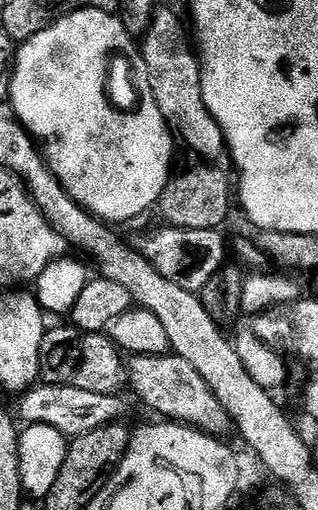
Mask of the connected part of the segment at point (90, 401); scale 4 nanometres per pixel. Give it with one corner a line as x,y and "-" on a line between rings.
37,384
31,390
24,391
20,402
19,417
28,424
46,424
58,428
69,439
94,432
94,428
120,422
128,414
128,402
119,393
106,394
86,392
74,385
45,386

